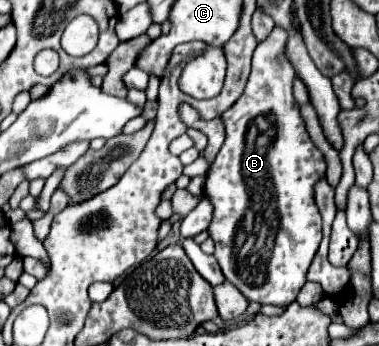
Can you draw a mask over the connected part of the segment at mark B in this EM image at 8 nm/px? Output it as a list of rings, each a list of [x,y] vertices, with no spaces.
[[[273,27],[265,41],[253,53],[253,69],[241,99],[221,115],[225,121],[227,137],[217,159],[207,171],[205,193],[211,199],[215,213],[209,225],[209,235],[215,241],[215,259],[225,275],[249,301],[261,305],[289,305],[295,301],[303,287],[305,273],[321,243],[321,215],[313,199],[317,179],[325,177],[327,163],[323,153],[311,141],[299,105],[293,99],[295,71],[285,59],[285,43],[289,35],[283,27]]]

